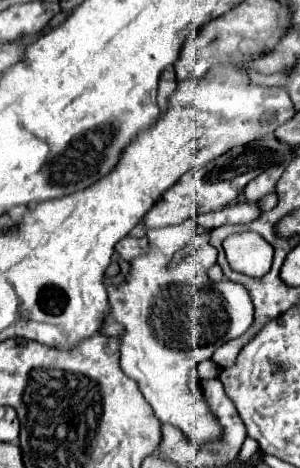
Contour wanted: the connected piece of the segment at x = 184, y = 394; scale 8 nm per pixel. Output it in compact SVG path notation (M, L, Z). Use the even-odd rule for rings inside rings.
M184 220L180 226L168 226L166 230L148 230L148 252L130 262L130 272L126 274L124 284L108 286L106 290L110 300L110 318L124 326L120 334L120 366L124 374L138 382L160 422L178 426L192 444L202 446L222 434L222 428L210 414L196 380L196 364L212 358L216 350L216 344L202 346L202 342L226 342L242 336L252 324L254 306L250 294L246 294L246 288L238 282L232 282L232 286L228 286L228 282L218 282L212 288L206 272L216 263L218 252L209 240L200 240L202 235L194 232L197 225L190 228L187 221ZM192 244L196 246L194 252L176 258L176 252ZM172 259L180 259L180 262L172 264ZM168 340L192 344L188 348L180 348L176 344L168 344Z

